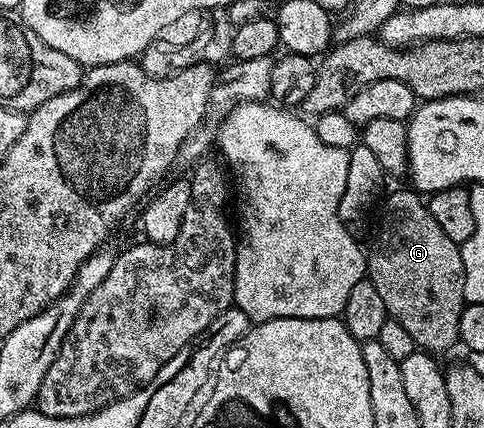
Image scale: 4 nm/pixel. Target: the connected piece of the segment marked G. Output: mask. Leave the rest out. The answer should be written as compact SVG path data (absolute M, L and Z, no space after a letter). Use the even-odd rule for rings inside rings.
M406 190L382 200L383 220L371 251L369 247L366 278L381 293L388 316L409 332L416 348L440 353L459 343L459 322L465 306L463 253L460 244L449 241L441 225L433 221L426 202L414 190Z

